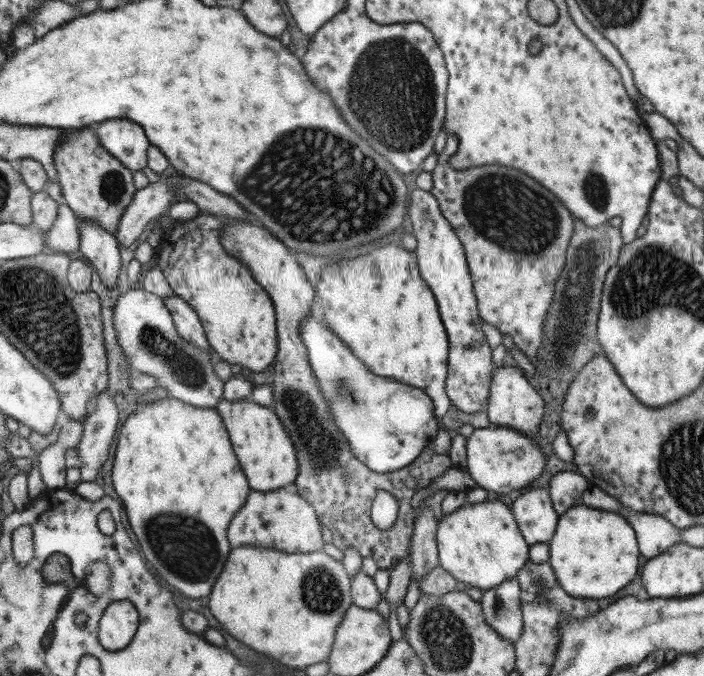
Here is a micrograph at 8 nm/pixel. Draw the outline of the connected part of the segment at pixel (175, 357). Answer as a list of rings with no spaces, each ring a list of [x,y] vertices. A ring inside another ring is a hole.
[[[142,287],[131,288],[130,291],[121,294],[114,307],[114,326],[117,332],[117,342],[123,350],[123,354],[127,356],[129,366],[136,372],[156,376],[158,386],[165,388],[169,392],[169,397],[199,408],[216,408],[225,398],[226,382],[223,382],[215,374],[215,366],[209,357],[210,353],[182,337],[175,324],[174,316],[162,296],[145,291]]]

